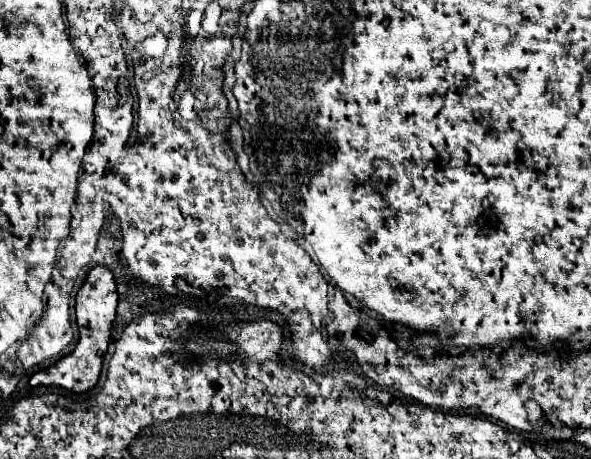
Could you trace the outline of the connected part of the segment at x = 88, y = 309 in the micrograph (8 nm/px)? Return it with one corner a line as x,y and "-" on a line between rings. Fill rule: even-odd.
106,265
92,267
84,285
80,287
80,291
76,295
76,323
78,323
78,331
80,331
80,341
78,341
76,349
70,355
66,355
64,359
60,359
58,363
54,363
52,367
34,373
29,384
32,387
55,385
64,387
68,391
74,391
74,393
84,393
84,391
92,389
98,383
100,369
102,369
102,357
110,343
110,329
114,323
116,305
118,305
118,291
116,291
112,271

